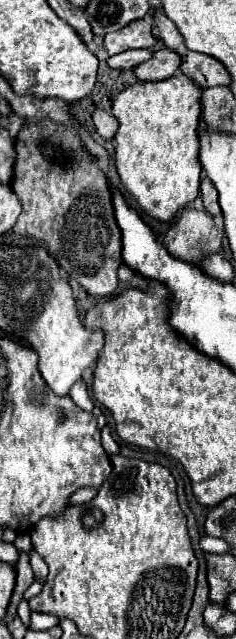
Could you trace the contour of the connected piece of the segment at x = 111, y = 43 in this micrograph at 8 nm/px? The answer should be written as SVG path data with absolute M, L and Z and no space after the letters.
M147 18L129 22L123 30L111 32L105 36L105 50L109 56L131 50L131 48L153 48L157 44L157 38L151 32L151 22Z

